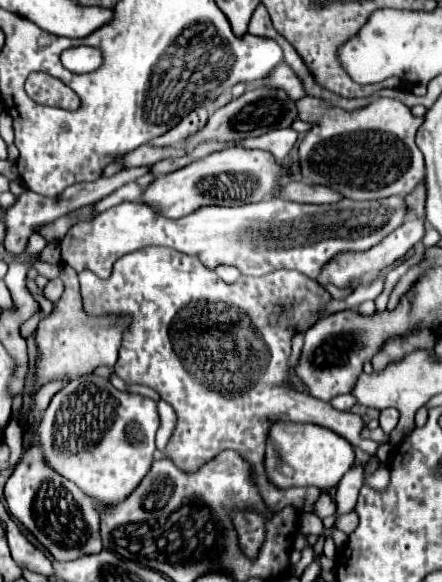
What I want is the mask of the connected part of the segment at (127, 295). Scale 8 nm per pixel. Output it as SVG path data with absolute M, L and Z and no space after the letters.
M146 246L146 248L142 248L142 250L130 252L130 254L126 254L124 258L120 258L120 260L114 264L114 272L112 272L112 276L110 276L108 280L100 280L100 278L94 276L92 272L84 270L84 272L80 274L80 290L82 290L84 308L86 308L88 314L92 314L92 316L96 316L96 314L130 314L130 316L132 316L132 324L130 324L130 328L124 332L120 356L118 356L118 362L116 362L114 370L116 370L116 374L118 374L122 380L126 380L128 384L144 384L144 386L154 388L154 390L162 396L162 400L168 402L168 404L174 408L174 412L176 412L176 426L174 426L174 432L172 432L172 436L170 436L170 440L168 440L166 456L168 456L182 472L192 474L192 472L198 472L206 462L210 462L212 458L216 458L222 450L234 450L234 452L238 452L238 454L250 464L250 468L254 470L254 472L252 472L252 480L254 480L254 486L258 486L258 490L260 490L262 502L264 502L264 514L262 514L262 510L250 510L250 508L248 508L248 510L238 510L238 508L234 508L232 514L230 514L232 524L234 524L234 530L236 530L236 534L238 534L240 550L242 550L242 554L244 554L246 558L254 560L254 558L258 556L258 550L260 550L262 542L266 540L266 522L268 522L268 518L272 518L274 514L278 514L280 510L284 510L284 508L288 508L288 506L294 508L294 510L298 510L300 514L312 514L312 512L314 512L314 504L316 504L318 496L320 496L320 490L314 488L314 486L278 490L278 488L274 488L274 486L268 482L268 478L266 478L266 474L264 474L264 448L266 448L266 434L268 434L270 422L282 418L282 420L312 422L312 424L318 424L318 426L326 426L326 428L334 430L336 434L344 436L352 446L358 446L358 448L362 448L362 450L368 452L368 454L376 454L376 451L381 445L374 440L362 440L362 438L360 438L360 430L362 430L364 422L362 422L362 418L360 418L358 414L340 412L340 410L332 408L330 404L326 404L326 402L322 402L322 400L318 400L318 398L312 398L310 394L308 394L308 396L292 396L292 392L290 392L288 386L286 386L286 372L288 372L286 366L288 366L288 358L290 358L292 338L294 338L296 334L304 334L304 332L320 318L322 306L328 304L328 302L332 300L332 296L330 296L322 286L318 286L312 278L306 278L304 274L298 274L296 270L276 270L276 272L270 272L270 274L260 276L260 278L244 276L244 278L238 278L234 284L226 284L226 282L222 282L222 280L216 276L216 272L208 270L208 268L206 268L198 258L194 258L194 256L186 256L186 254L182 254L182 252L176 252L176 250L170 250L170 248L162 248L162 246Z

